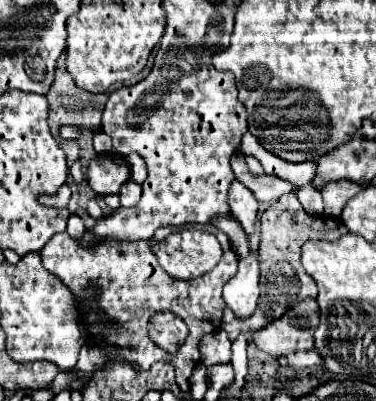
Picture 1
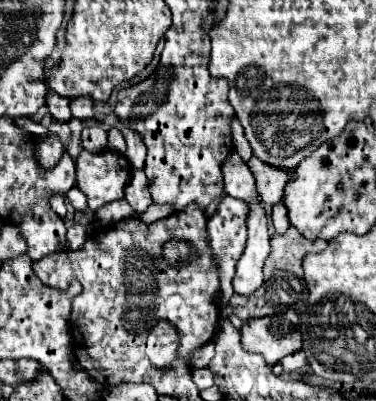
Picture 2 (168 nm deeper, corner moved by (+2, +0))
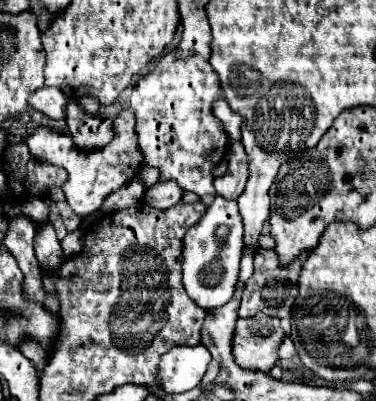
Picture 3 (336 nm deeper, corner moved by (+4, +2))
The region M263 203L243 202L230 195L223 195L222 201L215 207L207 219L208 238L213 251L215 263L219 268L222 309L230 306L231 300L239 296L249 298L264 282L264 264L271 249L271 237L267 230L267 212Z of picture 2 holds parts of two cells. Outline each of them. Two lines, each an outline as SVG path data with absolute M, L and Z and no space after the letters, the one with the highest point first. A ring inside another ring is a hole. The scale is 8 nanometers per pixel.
M223 195L222 201L215 207L215 211L211 213L211 217L207 219L208 238L213 251L215 263L219 268L219 279L221 283L221 297L219 297L219 305L222 309L230 306L233 295L233 277L235 274L235 266L242 256L242 252L246 249L247 241L247 203L240 199L235 199L230 195Z
M247 203L246 249L235 266L233 295L249 298L264 282L264 264L271 249L271 237L267 230L267 212L263 203Z

